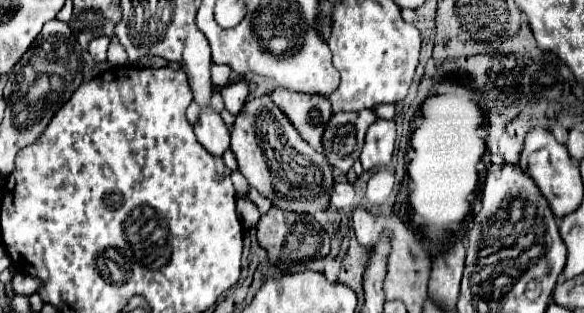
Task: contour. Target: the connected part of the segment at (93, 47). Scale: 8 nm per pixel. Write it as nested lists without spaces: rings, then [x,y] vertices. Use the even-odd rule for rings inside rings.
[[[107,35],[97,37],[97,39],[93,39],[93,41],[89,43],[89,53],[91,53],[91,57],[95,59],[95,63],[107,61],[107,47],[109,47],[109,43],[111,43],[111,39],[109,39]]]

